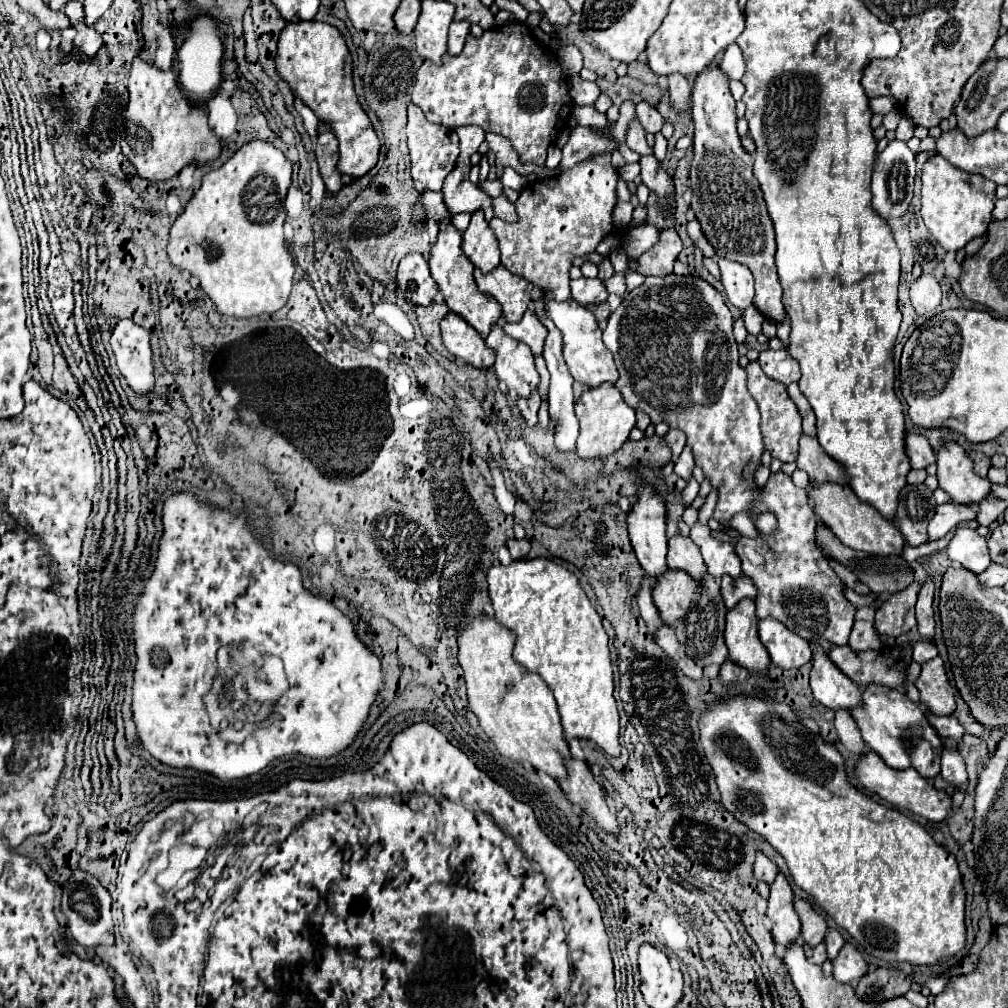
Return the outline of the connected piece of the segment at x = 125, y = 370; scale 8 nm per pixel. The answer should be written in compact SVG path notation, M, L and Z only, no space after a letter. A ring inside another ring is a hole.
M120 320L110 338L118 370L132 390L146 394L154 386L152 348L148 332L132 320Z

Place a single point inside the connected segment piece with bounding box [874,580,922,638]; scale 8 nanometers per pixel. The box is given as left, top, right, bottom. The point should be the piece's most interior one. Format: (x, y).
(895, 616)

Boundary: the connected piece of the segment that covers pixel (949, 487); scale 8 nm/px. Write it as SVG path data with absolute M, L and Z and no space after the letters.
M946 442L938 452L938 488L956 504L980 504L990 494L990 480L974 472L972 460L956 442Z

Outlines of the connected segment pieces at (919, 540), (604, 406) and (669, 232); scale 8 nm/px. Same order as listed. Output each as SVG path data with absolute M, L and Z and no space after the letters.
M908 484L902 488L894 524L910 546L920 546L926 542L926 526L932 520L934 510L936 502L932 498L932 490L928 490L924 484Z
M610 382L600 384L598 388L586 390L580 396L580 400L576 400L576 408L574 410L576 410L578 422L580 422L578 456L584 458L584 460L606 458L606 456L614 454L628 440L628 434L630 434L630 430L636 424L634 410L630 406L626 406L626 402L622 400L620 392Z
M674 228L660 230L658 242L638 258L636 272L644 276L664 276L672 272L672 264L682 250L682 242Z

